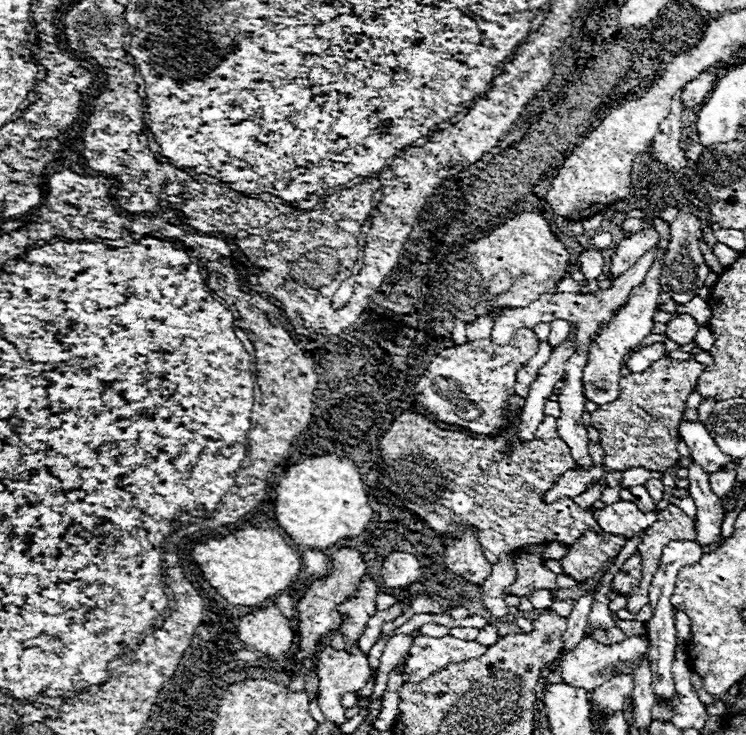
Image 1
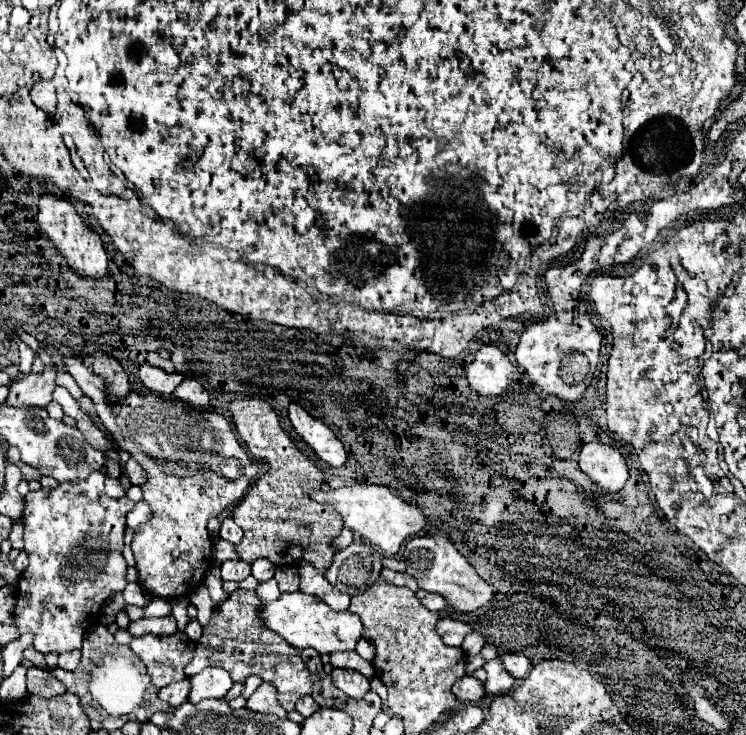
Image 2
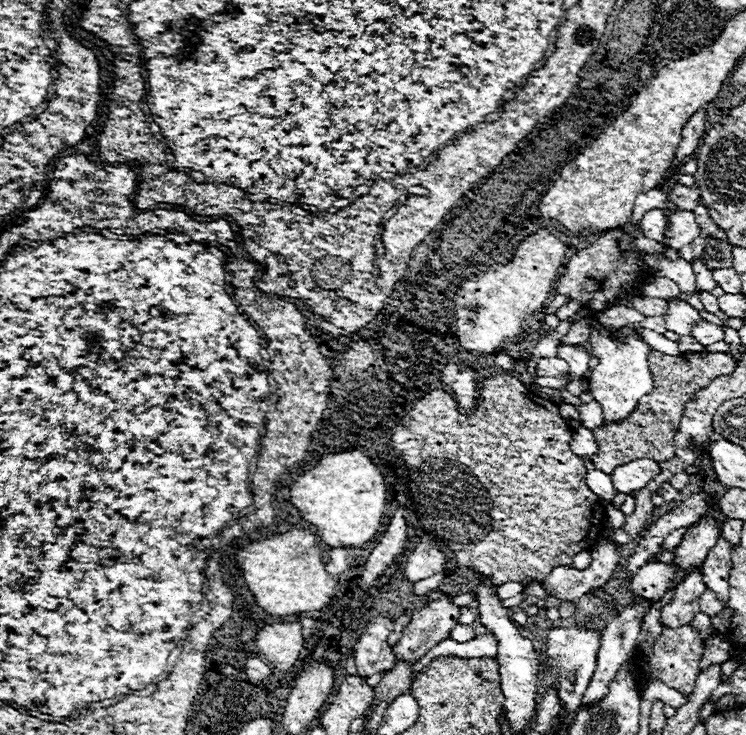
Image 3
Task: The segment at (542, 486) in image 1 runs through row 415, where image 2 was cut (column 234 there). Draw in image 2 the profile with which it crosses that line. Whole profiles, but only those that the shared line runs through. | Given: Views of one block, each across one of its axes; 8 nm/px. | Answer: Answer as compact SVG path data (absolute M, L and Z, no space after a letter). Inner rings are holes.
M234 400L230 402L230 414L248 452L268 464L268 472L254 480L246 496L234 508L232 518L244 530L244 538L235 545L236 552L244 562L268 558L276 566L296 566L300 560L306 560L324 572L330 564L330 556L334 556L330 540L342 530L342 520L334 508L318 504L308 496L310 490L322 486L324 474L294 446L266 402Z

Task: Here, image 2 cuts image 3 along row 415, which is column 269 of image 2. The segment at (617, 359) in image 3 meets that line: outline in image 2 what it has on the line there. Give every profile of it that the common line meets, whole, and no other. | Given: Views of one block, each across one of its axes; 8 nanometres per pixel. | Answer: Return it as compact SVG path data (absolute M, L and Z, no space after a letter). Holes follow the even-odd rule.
M300 590L296 592L282 592L278 600L264 604L258 610L258 620L278 636L282 636L290 646L296 650L304 648L316 648L320 654L332 654L332 652L344 652L354 650L356 642L362 636L362 622L352 612L336 612L324 602L316 602L314 596L304 594Z

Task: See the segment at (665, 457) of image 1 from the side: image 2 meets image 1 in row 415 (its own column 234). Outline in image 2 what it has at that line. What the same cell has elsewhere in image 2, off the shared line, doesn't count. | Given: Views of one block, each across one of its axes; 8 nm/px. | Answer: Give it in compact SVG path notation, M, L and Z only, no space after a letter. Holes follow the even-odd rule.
M237 589L223 604L216 608L207 627L197 641L194 660L186 668L188 676L202 672L208 666L220 666L230 672L234 682L244 682L250 676L260 676L264 682L270 682L278 692L278 702L286 712L294 710L298 698L312 694L312 678L306 664L300 658L300 652L286 644L274 632L266 632L266 627L258 620L258 610L263 603L253 590Z

